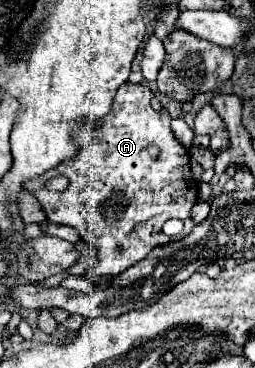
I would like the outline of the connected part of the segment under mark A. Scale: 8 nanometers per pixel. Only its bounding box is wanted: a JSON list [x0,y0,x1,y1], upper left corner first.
[27,81,197,279]

